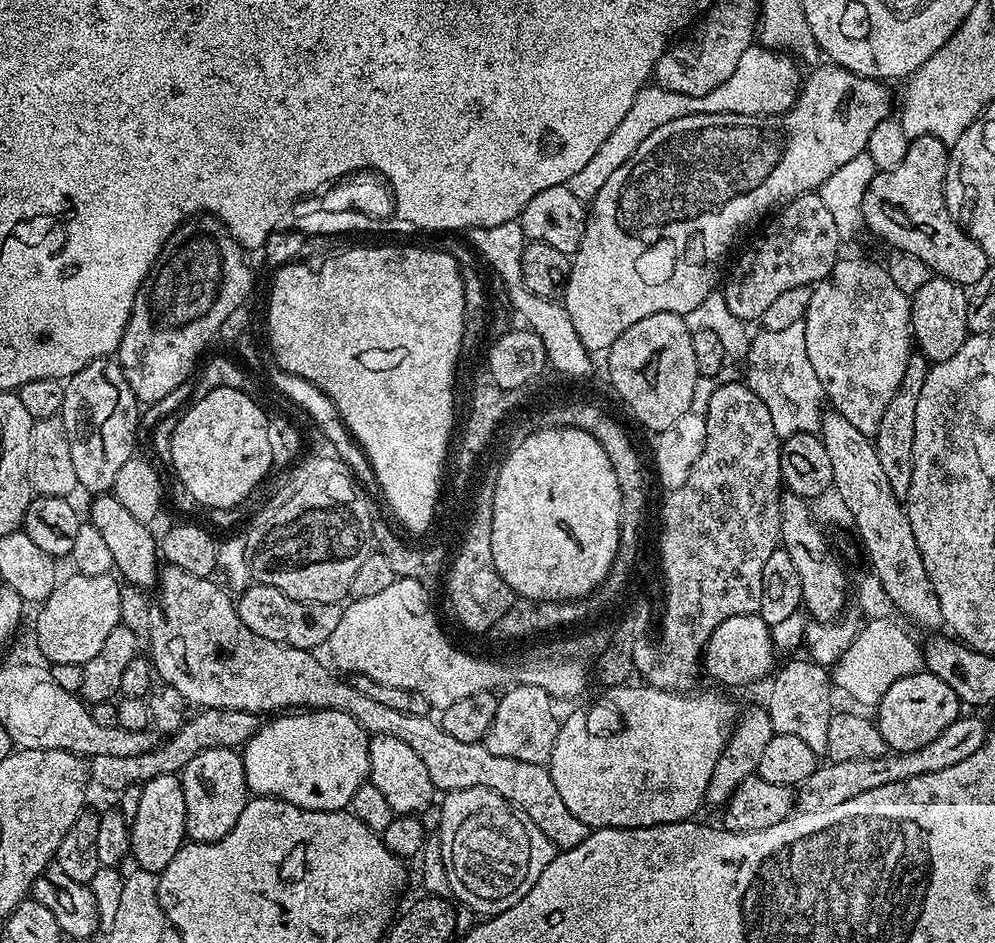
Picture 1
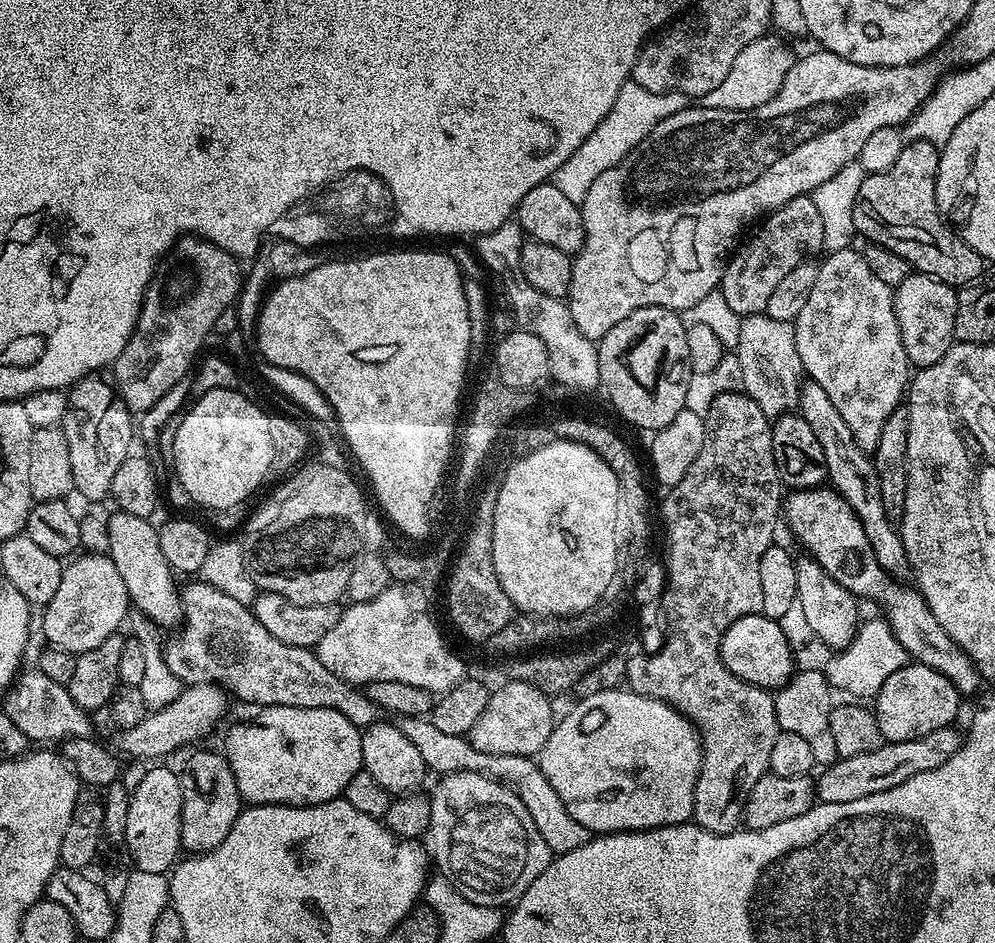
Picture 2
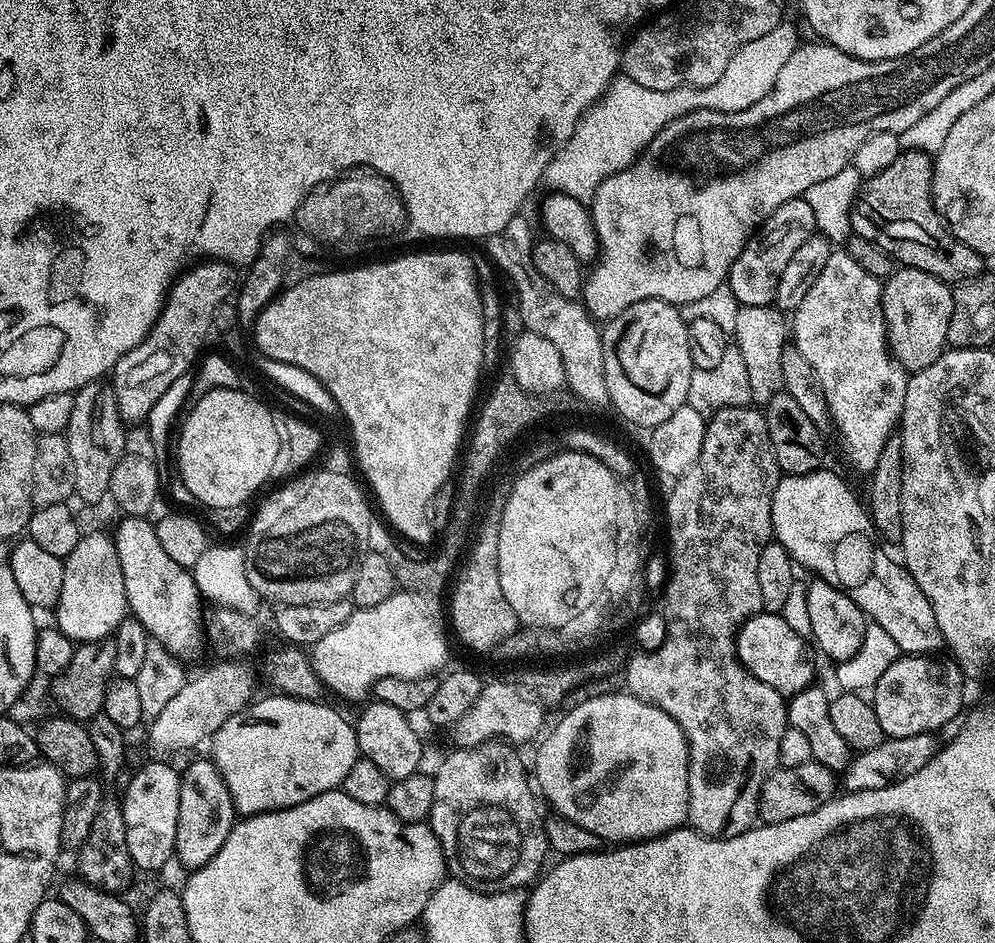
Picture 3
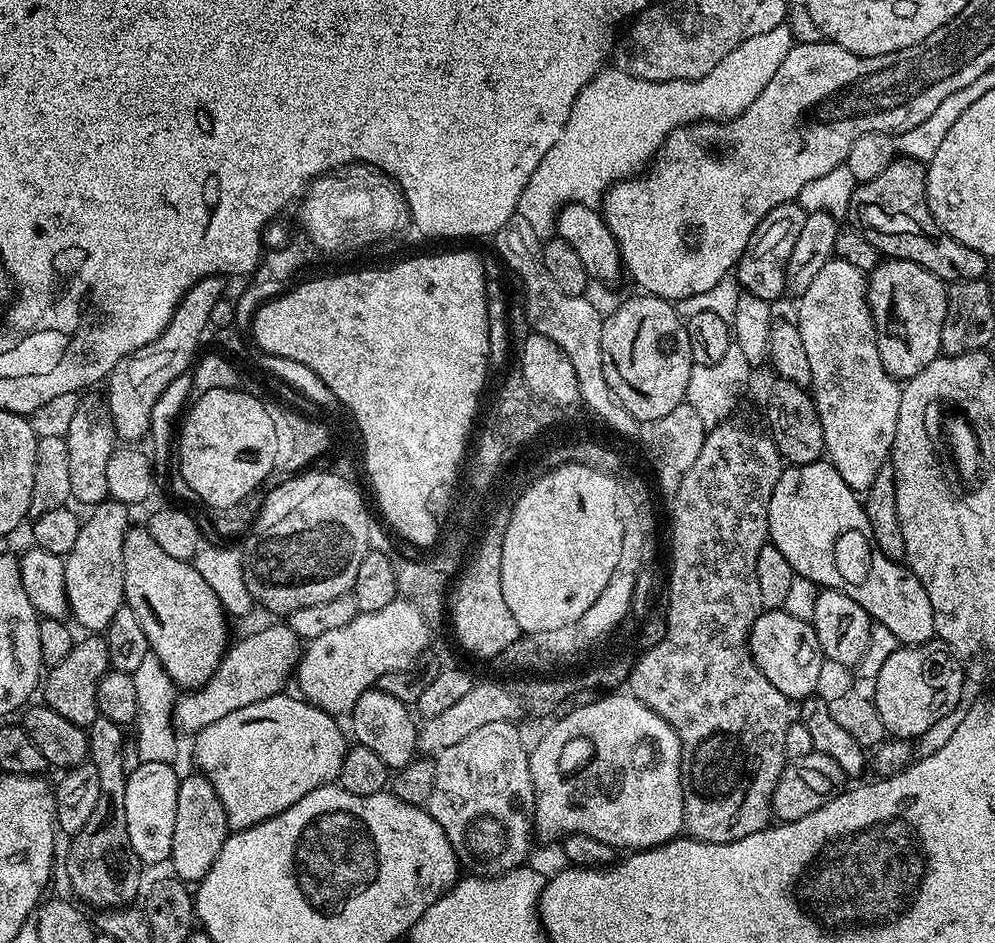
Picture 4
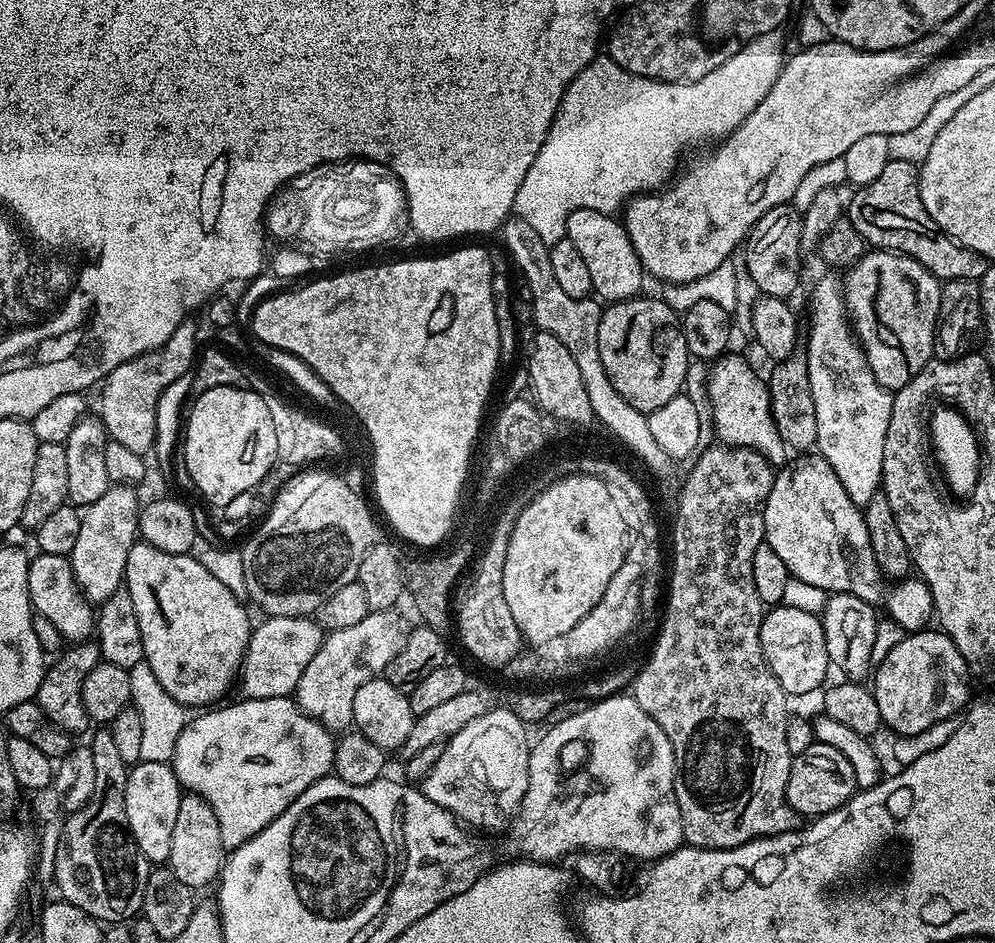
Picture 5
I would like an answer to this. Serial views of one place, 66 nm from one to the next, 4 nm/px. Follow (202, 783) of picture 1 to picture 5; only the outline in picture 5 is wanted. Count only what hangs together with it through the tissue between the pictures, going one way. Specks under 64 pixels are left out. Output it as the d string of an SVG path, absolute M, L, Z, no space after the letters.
M195 794L181 795L178 802L178 814L174 821L174 834L170 838L170 854L166 861L167 868L174 878L186 882L194 890L201 890L207 884L215 885L224 867L226 849L222 842L222 830L218 830L218 817L206 802L206 798Z

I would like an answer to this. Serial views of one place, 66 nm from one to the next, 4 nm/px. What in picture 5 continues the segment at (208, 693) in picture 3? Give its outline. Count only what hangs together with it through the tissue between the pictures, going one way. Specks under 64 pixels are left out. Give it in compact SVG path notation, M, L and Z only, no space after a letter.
M268 616L261 624L257 623L252 630L252 637L248 639L248 648L244 652L244 661L240 663L238 677L238 692L245 700L257 700L258 698L282 698L291 697L298 686L298 678L302 678L302 670L310 666L310 658L318 654L326 633L315 619L307 616Z

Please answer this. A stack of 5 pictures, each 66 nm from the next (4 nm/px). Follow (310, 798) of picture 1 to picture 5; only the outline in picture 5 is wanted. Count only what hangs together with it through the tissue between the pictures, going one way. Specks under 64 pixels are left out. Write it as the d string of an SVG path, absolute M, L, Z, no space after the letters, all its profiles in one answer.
M283 696L257 700L240 698L237 701L237 704L225 703L193 715L196 717L193 720L191 717L185 723L182 734L178 734L178 742L170 761L181 789L210 802L218 817L218 830L222 830L222 842L228 850L252 840L263 828L270 826L274 818L281 816L296 801L298 794L329 775L336 754L333 733L307 716L297 706L295 699Z

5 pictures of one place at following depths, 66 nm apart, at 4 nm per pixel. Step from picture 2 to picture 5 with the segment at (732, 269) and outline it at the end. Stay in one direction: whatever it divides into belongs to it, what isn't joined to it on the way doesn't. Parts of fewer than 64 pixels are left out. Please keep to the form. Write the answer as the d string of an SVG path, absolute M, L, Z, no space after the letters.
M791 203L779 204L766 214L762 214L762 218L749 232L742 249L750 275L758 284L760 294L787 298L794 290L797 284L798 269L802 264L800 235L803 222L801 217L802 213Z

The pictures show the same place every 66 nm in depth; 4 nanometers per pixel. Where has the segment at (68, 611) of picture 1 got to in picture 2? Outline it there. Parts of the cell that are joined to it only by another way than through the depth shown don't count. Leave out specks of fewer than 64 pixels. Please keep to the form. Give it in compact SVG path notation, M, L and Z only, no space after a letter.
M107 554L80 555L64 564L62 582L58 582L54 598L50 598L43 609L42 620L42 630L49 641L47 643L53 649L68 651L75 656L92 650L106 638L115 635L130 612L124 579L118 575L118 566L114 566L111 558Z

